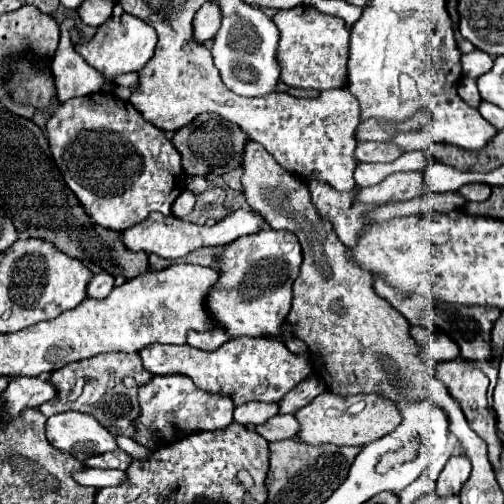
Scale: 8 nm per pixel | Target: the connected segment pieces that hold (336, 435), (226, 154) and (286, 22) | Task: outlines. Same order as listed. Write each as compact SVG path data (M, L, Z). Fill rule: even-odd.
M330 390L322 392L318 398L314 398L308 406L300 408L296 412L296 418L300 422L298 440L308 444L336 444L336 446L364 446L370 444L388 432L392 432L400 422L400 410L392 400L386 400L378 394L368 396L338 396Z
M202 114L192 124L180 128L174 134L172 144L182 154L182 166L186 170L186 174L190 174L190 176L220 174L222 176L222 174L232 172L234 168L238 168L242 164L244 146L246 146L248 140L250 138L246 138L242 128L238 128L236 124L224 120L222 116L218 116L218 114Z
M302 4L298 8L276 12L272 22L280 30L280 40L278 40L280 82L284 82L286 86L314 88L320 92L344 86L350 30L342 18L322 14Z

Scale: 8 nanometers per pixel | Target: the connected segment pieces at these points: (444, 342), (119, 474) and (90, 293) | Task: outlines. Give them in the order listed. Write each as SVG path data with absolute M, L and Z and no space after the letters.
M414 326L414 328L410 328L410 336L418 342L420 356L428 364L436 364L436 362L446 362L446 360L458 358L458 346L444 332L432 334L426 328L422 328L422 326Z
M82 468L74 472L74 482L82 486L94 486L94 488L104 488L104 486L116 486L126 480L126 472L122 470L96 470L96 468Z
M100 272L96 274L86 288L86 298L94 298L94 300L102 300L110 294L110 290L114 288L114 278L108 272Z

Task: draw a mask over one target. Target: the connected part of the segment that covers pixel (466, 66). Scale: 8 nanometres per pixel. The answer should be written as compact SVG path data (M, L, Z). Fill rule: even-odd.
M472 50L470 54L462 54L462 74L468 78L478 78L486 72L486 52Z

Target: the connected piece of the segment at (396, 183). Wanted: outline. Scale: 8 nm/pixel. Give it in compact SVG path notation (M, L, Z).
M394 172L376 186L358 188L358 202L364 204L384 204L412 200L426 194L426 182L422 172Z

